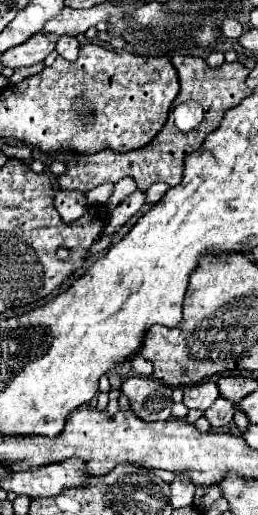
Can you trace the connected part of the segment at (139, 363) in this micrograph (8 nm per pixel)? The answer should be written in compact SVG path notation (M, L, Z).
M140 354L134 356L134 360L132 360L132 370L134 370L138 376L152 376L152 374L154 374L152 362L144 360Z

